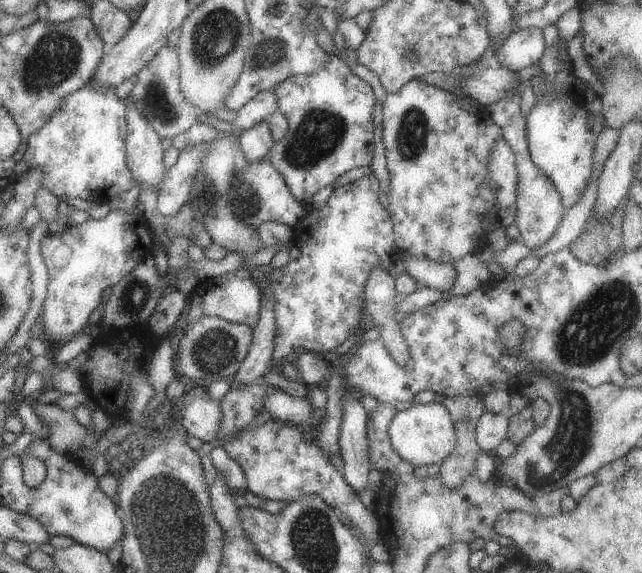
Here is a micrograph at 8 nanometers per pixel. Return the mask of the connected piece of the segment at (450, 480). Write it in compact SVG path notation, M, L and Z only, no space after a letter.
M474 419L457 421L453 425L456 436L454 447L438 465L436 475L448 489L459 486L474 473L475 456L480 450L474 441Z

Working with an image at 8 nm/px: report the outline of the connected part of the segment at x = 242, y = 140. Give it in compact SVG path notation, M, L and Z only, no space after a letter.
M263 119L237 135L237 148L241 154L241 161L247 164L265 158L273 143L270 128Z

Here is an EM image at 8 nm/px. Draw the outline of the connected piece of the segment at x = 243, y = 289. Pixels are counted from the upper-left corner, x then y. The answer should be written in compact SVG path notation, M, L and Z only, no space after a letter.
M235 269L218 277L199 280L189 293L187 302L188 324L199 317L219 317L232 323L241 323L252 329L257 322L260 307L260 290L250 276L250 270Z

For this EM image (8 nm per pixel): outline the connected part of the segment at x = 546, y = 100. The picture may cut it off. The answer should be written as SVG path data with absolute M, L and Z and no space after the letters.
M558 41L545 47L535 64L539 68L538 77L542 80L544 92L535 97L534 106L525 117L525 142L531 162L551 181L566 210L580 197L587 184L593 146L603 124L594 96L589 96L584 104L577 104L569 96L573 83L577 88L581 88L581 84L572 75L572 68L563 65L562 48L565 46Z

